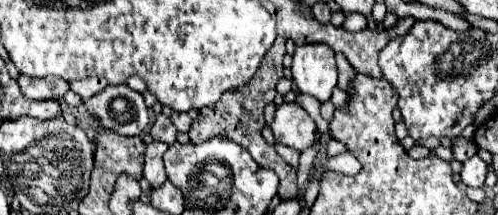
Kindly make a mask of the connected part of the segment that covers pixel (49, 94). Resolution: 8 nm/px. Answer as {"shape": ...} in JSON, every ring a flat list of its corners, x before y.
{"shape":[[19,75,17,83,19,83,23,95,29,99,59,99,69,89,69,83,65,79,57,79,57,77,33,79,33,77]]}

